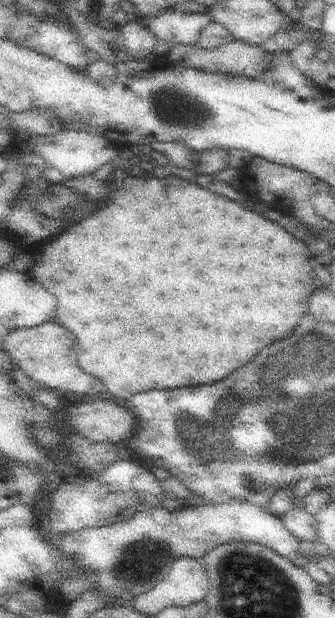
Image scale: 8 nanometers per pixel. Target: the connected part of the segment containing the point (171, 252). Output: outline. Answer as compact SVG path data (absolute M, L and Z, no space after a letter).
M129 172L120 182L115 193L105 207L92 213L80 222L72 223L54 240L47 242L39 250L34 266L28 275L36 279L58 298L58 318L60 322L76 336L78 340L78 366L96 376L105 386L106 395L129 400L136 393L152 389L170 389L193 387L206 383L215 383L226 378L241 366L248 364L263 348L274 344L274 340L285 339L294 332L304 315L309 311L309 300L316 290L314 279L314 258L304 241L296 238L276 221L271 221L261 214L256 214L240 202L232 201L216 192L200 187L188 179L176 175L164 178L152 176L139 177Z

